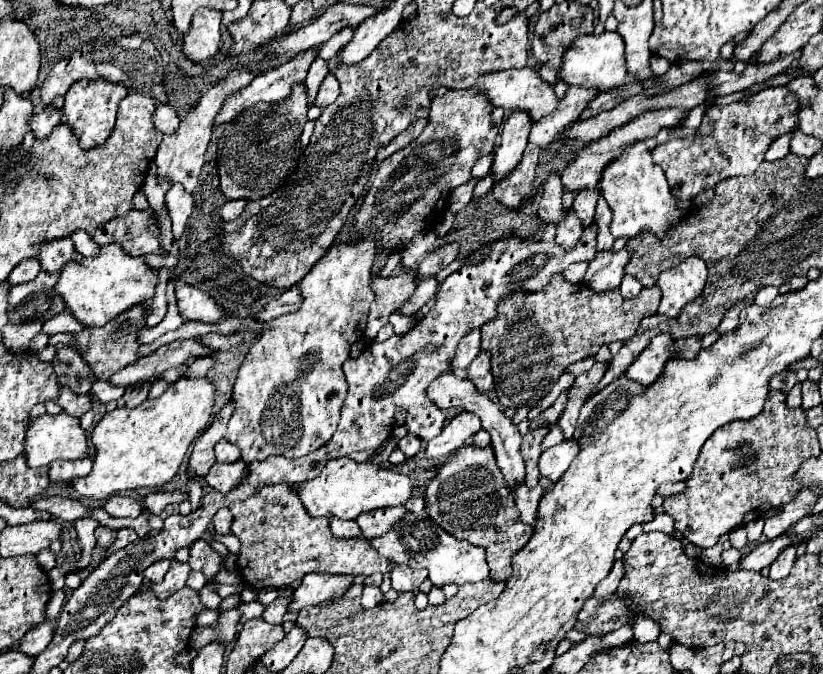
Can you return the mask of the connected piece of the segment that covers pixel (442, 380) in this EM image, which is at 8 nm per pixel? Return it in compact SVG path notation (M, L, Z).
M453 373L439 375L439 379L435 379L435 383L431 383L431 391L427 391L427 393L437 403L437 407L449 409L449 407L457 407L459 405L459 407L475 413L481 419L483 429L489 431L489 435L491 435L491 447L495 451L497 465L503 471L503 475L507 479L507 485L515 493L515 485L525 481L525 463L523 463L521 449L519 449L521 447L521 433L519 433L517 425L513 425L513 421L485 393L479 393L473 383L469 383L467 379L457 379Z

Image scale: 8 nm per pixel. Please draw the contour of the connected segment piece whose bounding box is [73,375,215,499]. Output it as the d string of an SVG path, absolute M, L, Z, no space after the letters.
M183 375L153 401L143 401L135 409L123 407L107 413L91 433L96 451L93 469L87 477L75 479L73 489L83 497L107 499L117 491L163 487L175 477L191 441L207 429L213 401L215 387L207 377L191 379Z

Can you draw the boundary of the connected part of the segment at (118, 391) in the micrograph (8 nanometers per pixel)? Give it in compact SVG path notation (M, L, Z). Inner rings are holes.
M95 381L95 383L91 385L91 391L89 391L89 395L95 397L97 401L101 401L103 405L109 403L109 401L117 401L117 399L121 399L123 393L125 393L125 389L121 389L121 387L113 387L113 385L109 385L107 381Z

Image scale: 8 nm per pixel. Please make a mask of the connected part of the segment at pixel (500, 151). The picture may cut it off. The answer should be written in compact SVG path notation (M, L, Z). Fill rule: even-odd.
M513 111L501 131L501 143L495 149L495 159L491 165L493 183L505 179L521 161L527 147L527 137L531 129L531 117L527 111Z

